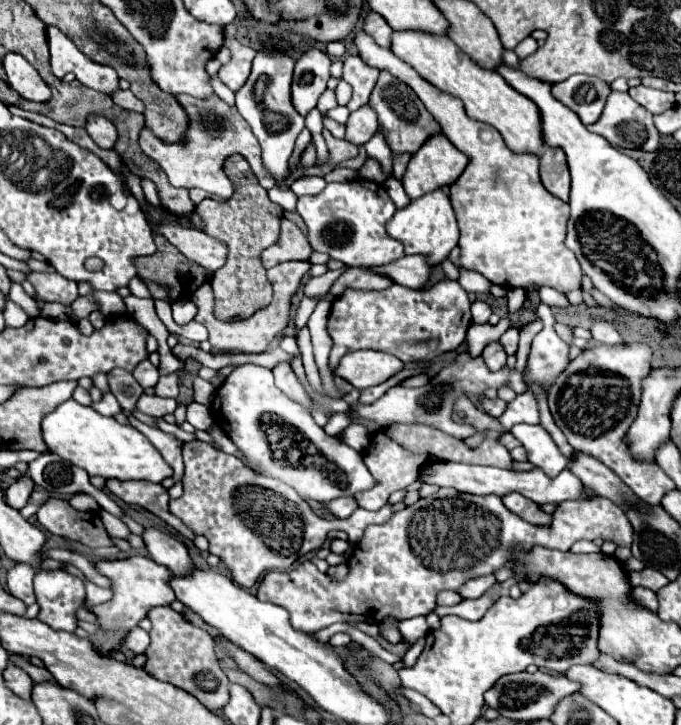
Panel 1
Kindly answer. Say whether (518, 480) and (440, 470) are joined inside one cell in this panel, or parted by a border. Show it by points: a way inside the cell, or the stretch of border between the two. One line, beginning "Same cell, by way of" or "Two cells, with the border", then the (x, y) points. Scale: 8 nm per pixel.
Same cell, by way of (506, 482), (488, 478)

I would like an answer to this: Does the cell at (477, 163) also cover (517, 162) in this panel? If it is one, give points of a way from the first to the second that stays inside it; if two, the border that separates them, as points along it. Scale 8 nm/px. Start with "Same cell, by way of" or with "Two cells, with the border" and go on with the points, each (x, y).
Same cell, by way of (497, 154)

